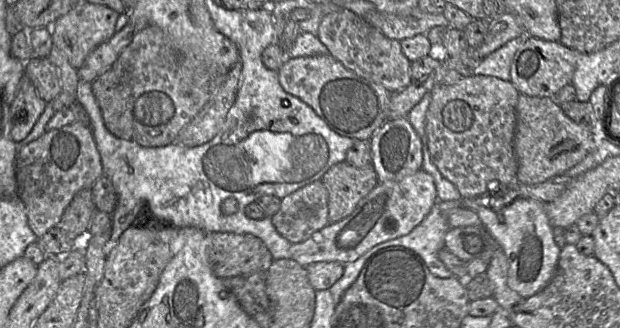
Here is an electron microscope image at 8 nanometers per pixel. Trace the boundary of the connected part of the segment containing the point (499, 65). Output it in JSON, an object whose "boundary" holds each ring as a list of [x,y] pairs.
{"boundary":[[[524,37],[511,39],[476,63],[472,69],[473,75],[493,76],[510,81],[511,61],[523,42]]]}

